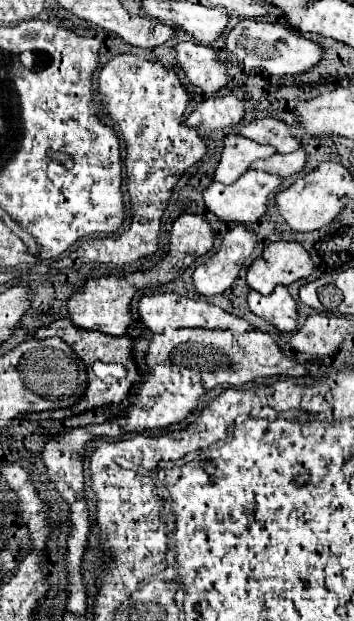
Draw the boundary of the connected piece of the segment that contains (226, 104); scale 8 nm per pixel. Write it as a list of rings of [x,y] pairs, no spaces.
[[[211,96],[207,100],[201,100],[195,110],[187,116],[187,126],[197,128],[201,132],[213,132],[239,124],[243,114],[245,104],[237,96]]]

